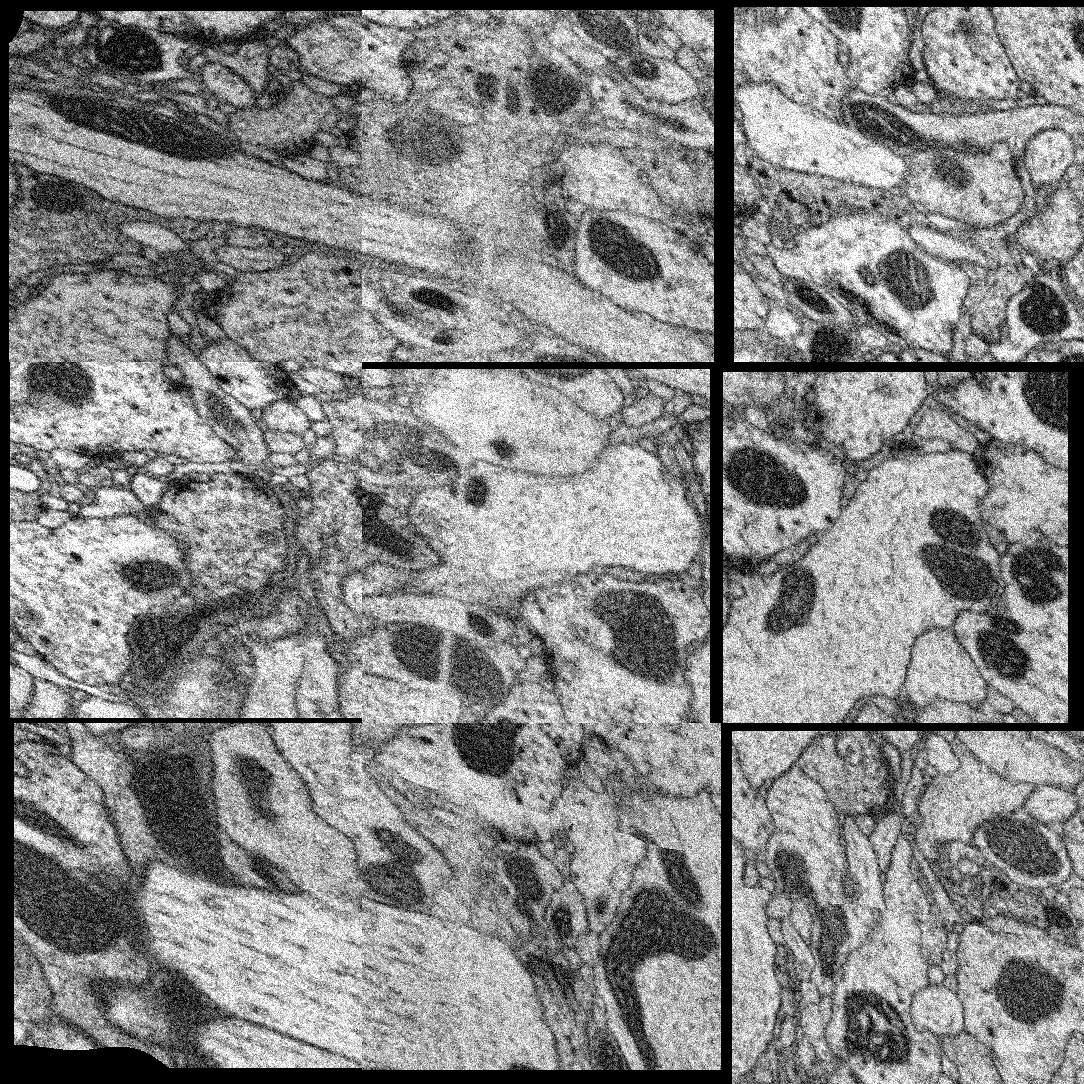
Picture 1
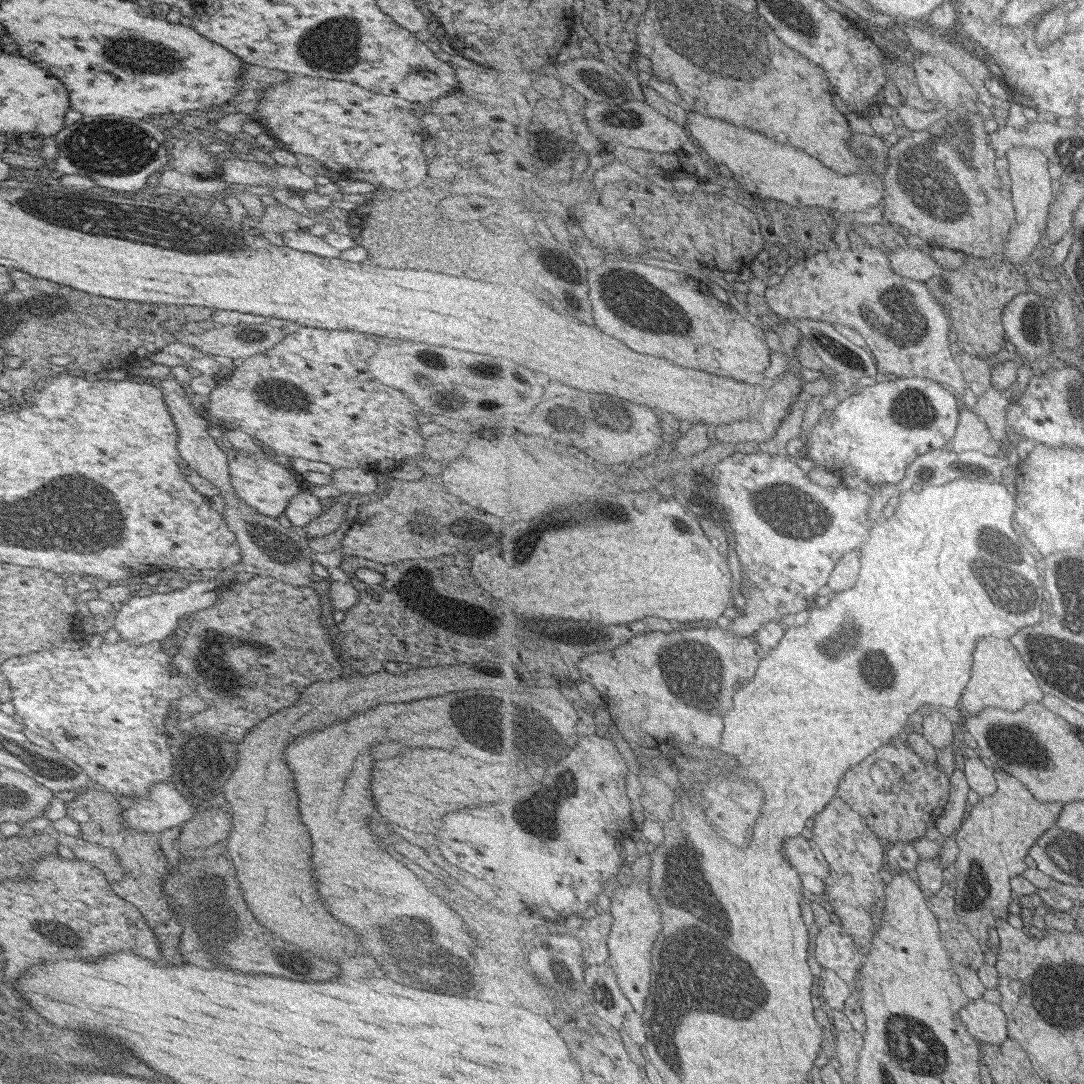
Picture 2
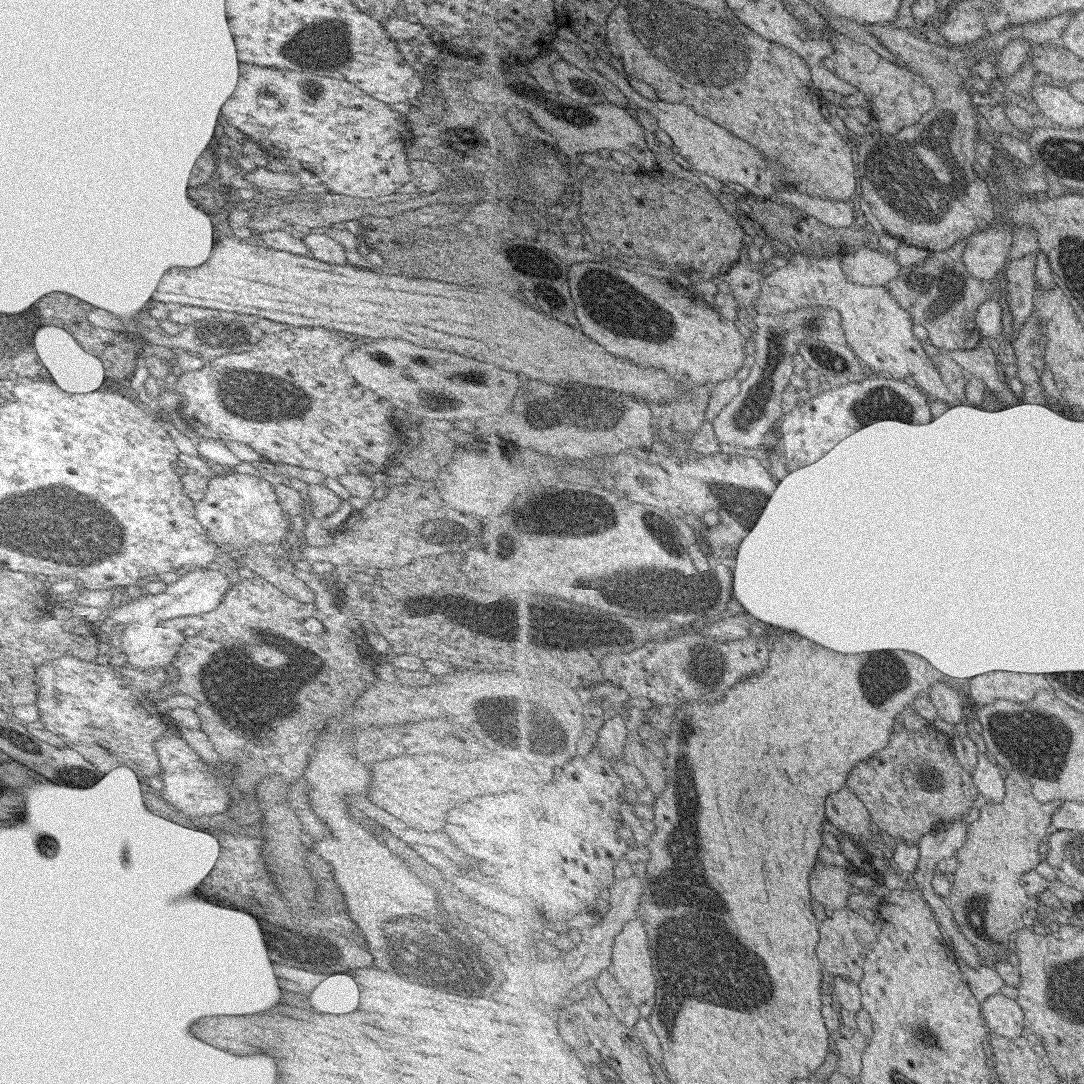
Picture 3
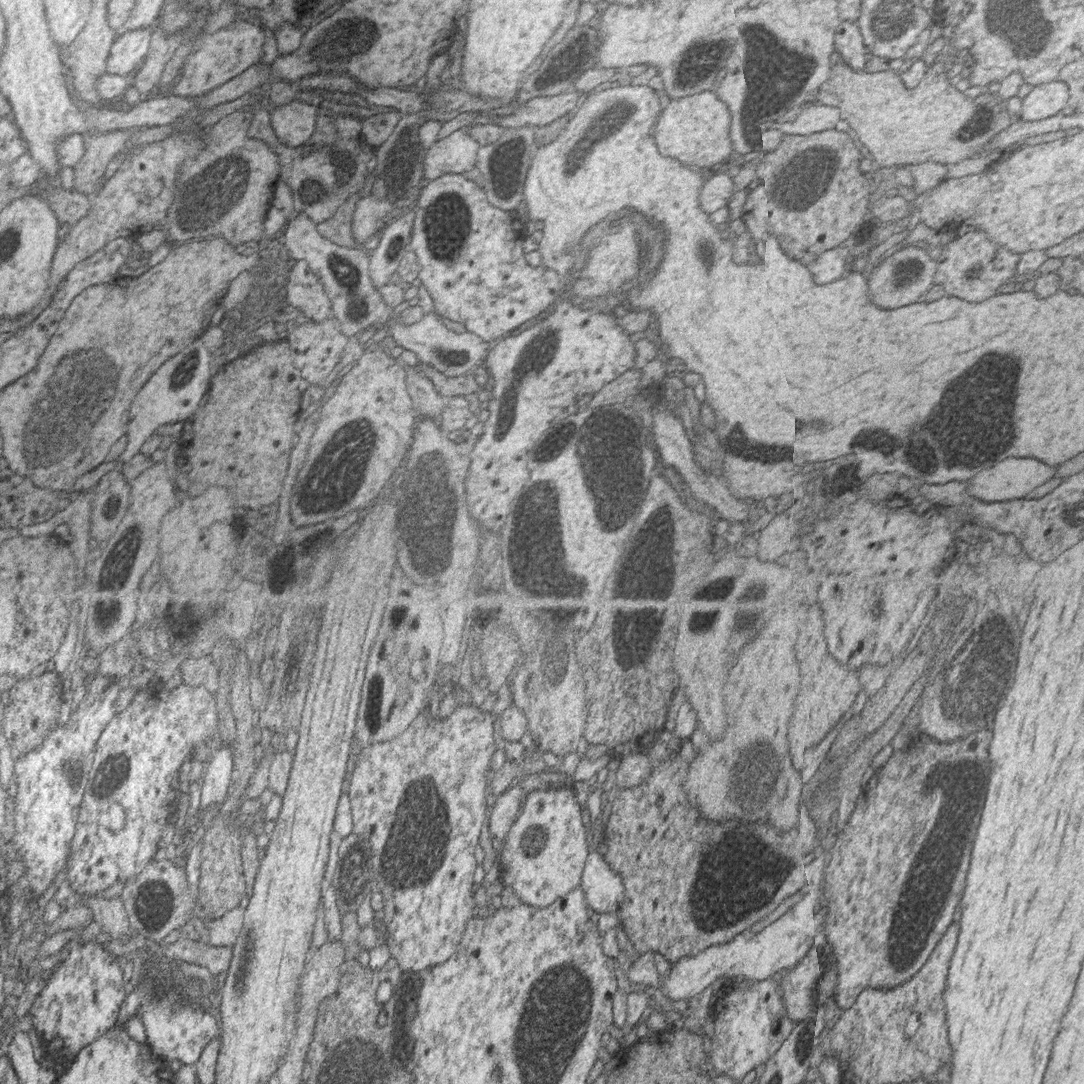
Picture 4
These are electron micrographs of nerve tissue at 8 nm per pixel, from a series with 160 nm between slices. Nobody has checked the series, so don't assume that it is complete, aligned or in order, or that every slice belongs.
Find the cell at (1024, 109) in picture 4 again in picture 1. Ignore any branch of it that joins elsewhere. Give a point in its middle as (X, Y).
(937, 1010)

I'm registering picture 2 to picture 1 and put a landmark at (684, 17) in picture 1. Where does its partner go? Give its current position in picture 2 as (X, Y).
(683, 63)

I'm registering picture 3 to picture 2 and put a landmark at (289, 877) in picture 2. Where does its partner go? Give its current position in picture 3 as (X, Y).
(305, 876)

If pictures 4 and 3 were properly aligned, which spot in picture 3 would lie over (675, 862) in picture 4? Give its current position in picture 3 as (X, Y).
(266, 653)

